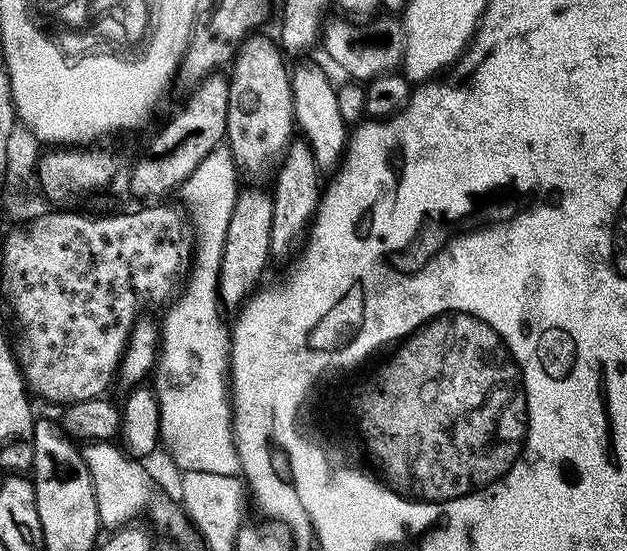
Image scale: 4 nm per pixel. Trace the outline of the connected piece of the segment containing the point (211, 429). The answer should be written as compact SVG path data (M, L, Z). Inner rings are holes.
M226 145L216 147L207 155L194 173L183 183L180 194L183 204L192 220L196 238L194 260L187 285L179 297L167 308L167 315L162 323L161 353L157 358L154 390L160 405L160 434L164 445L170 447L179 470L190 472L213 473L217 475L239 476L243 470L238 455L235 431L232 428L234 412L231 403L231 332L220 321L219 279L222 249L225 247L226 230L234 205L240 192L238 185L239 170L233 161L232 151Z

